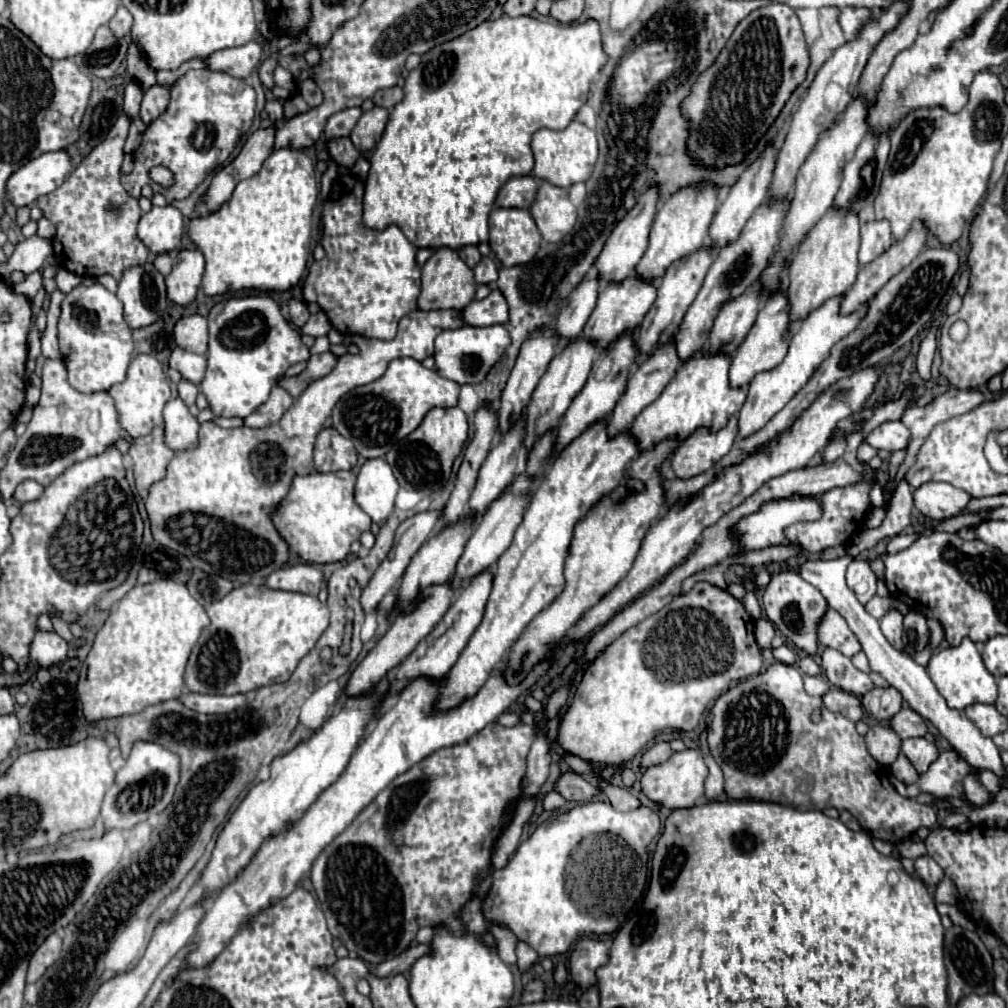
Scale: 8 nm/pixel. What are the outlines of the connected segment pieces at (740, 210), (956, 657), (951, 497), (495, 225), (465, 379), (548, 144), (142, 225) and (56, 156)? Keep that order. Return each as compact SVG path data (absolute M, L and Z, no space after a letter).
M771 141L771 143L767 143L767 149L743 171L743 175L735 181L734 185L720 189L717 213L715 213L713 223L709 227L711 245L715 249L727 245L729 241L735 241L739 237L741 229L745 227L745 223L749 221L749 217L753 215L753 211L765 201L765 197L769 193L769 187L773 183L775 161L777 161L777 145L775 145L775 141Z
M967 637L961 641L959 647L945 647L941 651L937 651L927 665L927 671L929 671L929 677L933 679L933 683L937 685L939 693L945 697L945 701L951 709L963 711L965 707L969 707L973 703L993 705L997 701L995 677L985 669L975 643Z
M949 483L921 485L921 489L917 489L913 497L915 497L915 507L923 515L935 521L945 521L949 517L967 511L967 503L971 501L969 493L955 489Z
M493 209L489 245L505 267L529 263L541 245L541 233L527 209Z
M463 325L453 331L443 331L435 339L435 371L459 385L477 385L485 381L489 369L499 361L503 351L509 347L511 337L505 325L471 327Z
M571 121L571 125L563 131L553 131L553 129L539 129L533 135L531 149L535 155L535 167L533 173L539 179L549 181L551 185L557 187L571 187L573 183L583 183L593 175L593 167L597 163L599 155L599 145L597 145L597 135L593 129L579 121Z
M173 205L151 207L149 213L141 215L137 235L155 255L169 253L181 245L183 215Z
M65 151L45 153L19 167L7 179L7 197L15 207L33 205L39 197L51 193L71 171L71 159Z

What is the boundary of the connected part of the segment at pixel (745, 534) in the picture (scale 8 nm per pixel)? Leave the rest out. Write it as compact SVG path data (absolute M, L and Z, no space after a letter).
M791 497L765 503L757 513L737 523L739 543L745 549L765 549L783 545L783 529L797 521L813 521L821 517L821 507L815 497Z

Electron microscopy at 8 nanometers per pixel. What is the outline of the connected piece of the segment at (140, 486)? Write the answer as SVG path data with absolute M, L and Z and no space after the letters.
M157 427L149 435L133 439L129 455L133 459L137 491L145 499L149 487L165 477L167 463L173 459L173 451L165 443L165 427Z

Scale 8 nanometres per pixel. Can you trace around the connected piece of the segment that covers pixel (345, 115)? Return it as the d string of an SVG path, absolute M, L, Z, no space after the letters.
M353 107L353 109L345 109L345 111L335 113L333 117L329 117L329 121L325 125L325 145L329 145L333 139L347 137L353 131L361 113L363 111L359 107Z

